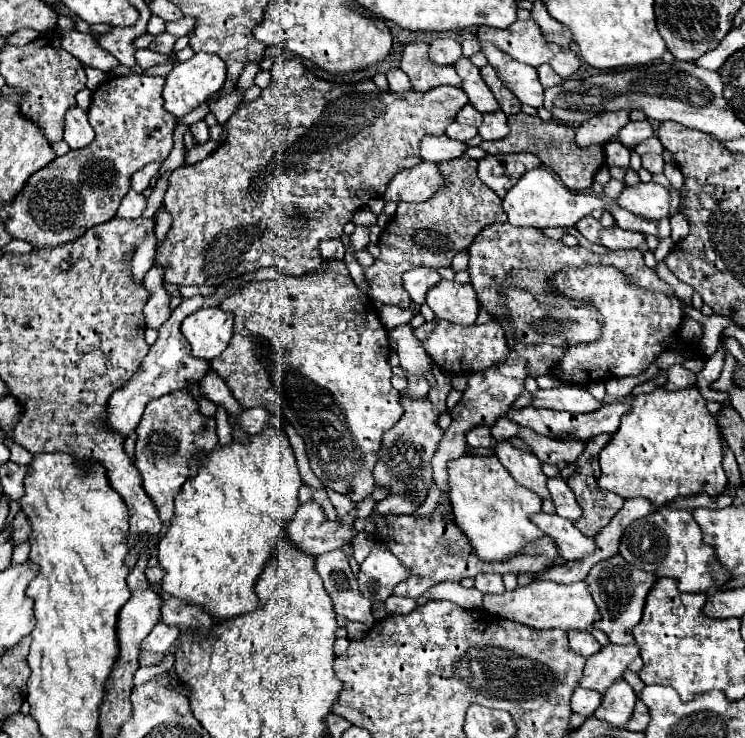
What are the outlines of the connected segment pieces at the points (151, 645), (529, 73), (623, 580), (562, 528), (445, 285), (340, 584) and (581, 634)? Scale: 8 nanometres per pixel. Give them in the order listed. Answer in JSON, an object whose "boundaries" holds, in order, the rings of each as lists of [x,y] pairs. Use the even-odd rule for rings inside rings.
{"boundaries":[[[[157,623],[151,633],[145,637],[145,641],[141,643],[143,651],[151,651],[151,653],[163,653],[169,649],[169,645],[179,637],[179,629],[177,627],[169,627],[165,623]]],[[[481,43],[481,51],[497,71],[497,77],[503,81],[503,85],[515,93],[515,97],[531,107],[541,107],[543,105],[543,87],[537,79],[537,71],[533,67],[527,67],[491,43]]],[[[615,555],[611,559],[603,559],[601,563],[593,565],[593,569],[589,571],[585,581],[589,581],[593,599],[601,611],[601,621],[595,623],[595,627],[599,627],[613,645],[635,643],[633,635],[629,631],[641,619],[645,597],[647,597],[651,585],[655,583],[655,575],[641,571],[637,567],[631,567],[629,563],[625,563],[625,559],[621,559],[621,555]]],[[[537,513],[531,517],[531,521],[549,537],[555,539],[559,553],[563,559],[569,561],[581,561],[585,555],[591,555],[595,547],[595,537],[589,537],[581,533],[569,519],[563,519],[559,515],[545,515]]],[[[441,281],[429,293],[425,301],[439,319],[447,319],[457,325],[473,325],[479,313],[477,293],[471,283]]],[[[329,551],[315,559],[315,569],[325,583],[325,591],[333,599],[333,607],[349,621],[361,621],[373,627],[372,602],[362,596],[357,578],[341,551]]],[[[569,631],[569,645],[573,651],[581,653],[583,657],[591,657],[601,649],[597,639],[589,631]]]]}

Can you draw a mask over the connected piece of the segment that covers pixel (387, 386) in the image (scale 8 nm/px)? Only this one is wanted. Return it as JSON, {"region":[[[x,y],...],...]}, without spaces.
{"region":[[[339,263],[329,265],[325,271],[315,271],[315,273],[307,273],[303,277],[281,277],[281,279],[265,279],[265,281],[251,281],[245,289],[241,289],[239,293],[227,297],[221,303],[221,309],[231,311],[235,315],[235,325],[233,325],[233,337],[229,347],[217,355],[217,359],[211,361],[211,367],[227,381],[231,395],[245,407],[265,407],[269,411],[273,411],[273,389],[281,399],[281,415],[287,417],[287,421],[295,427],[295,431],[303,437],[305,445],[307,445],[307,457],[311,463],[313,473],[319,477],[319,481],[327,487],[327,489],[335,489],[343,495],[347,495],[355,505],[359,501],[363,501],[365,497],[371,495],[375,481],[373,481],[373,467],[377,461],[377,451],[381,445],[381,437],[383,431],[393,427],[397,423],[397,419],[401,419],[403,415],[403,407],[399,403],[401,395],[397,389],[391,387],[391,367],[387,363],[387,357],[391,353],[389,347],[389,337],[387,337],[387,329],[381,325],[377,311],[373,309],[373,301],[367,299],[365,293],[361,293],[357,289],[357,285],[353,283],[353,279],[345,273],[339,271]]]}

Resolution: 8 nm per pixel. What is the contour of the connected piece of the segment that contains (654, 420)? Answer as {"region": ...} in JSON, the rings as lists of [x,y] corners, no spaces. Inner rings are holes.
{"region":[[[695,385],[683,391],[659,387],[653,393],[633,397],[631,409],[621,417],[617,433],[599,453],[599,465],[601,489],[625,499],[645,497],[657,507],[663,507],[677,495],[707,491],[715,497],[727,485],[719,425]]]}

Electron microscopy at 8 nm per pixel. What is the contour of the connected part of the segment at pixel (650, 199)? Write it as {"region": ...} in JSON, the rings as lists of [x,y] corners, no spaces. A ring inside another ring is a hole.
{"region":[[[639,183],[635,187],[625,187],[617,203],[633,215],[659,221],[663,217],[669,217],[671,193],[667,187],[657,183]]]}

